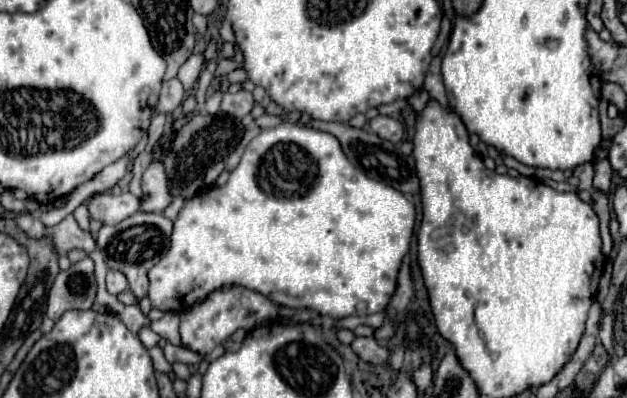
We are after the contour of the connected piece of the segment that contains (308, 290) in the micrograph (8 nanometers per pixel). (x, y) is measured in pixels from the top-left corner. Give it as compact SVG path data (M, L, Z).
M284 121L284 123L280 123L274 129L264 129L260 135L256 135L248 143L238 167L230 173L230 179L228 179L228 183L224 187L212 187L206 193L200 193L194 199L186 201L186 205L182 207L178 219L174 221L172 245L170 245L168 253L148 273L148 277L150 277L150 293L148 293L148 297L150 297L152 305L162 309L162 311L182 311L182 307L190 307L192 303L204 299L208 293L212 293L212 291L216 291L216 289L220 289L224 285L240 285L240 287L246 287L246 289L262 293L272 303L286 305L286 307L314 309L316 313L328 315L332 319L360 315L360 311L364 311L364 309L366 309L364 313L378 313L378 311L386 309L386 305L390 303L390 299L392 299L392 295L396 291L400 263L402 263L404 255L410 249L414 223L416 223L414 205L400 191L396 191L394 187L388 187L388 183L368 179L362 171L352 167L352 163L348 161L348 157L344 155L342 147L340 147L340 141L334 135L318 131L318 129L312 129L312 127L302 125L302 123Z

